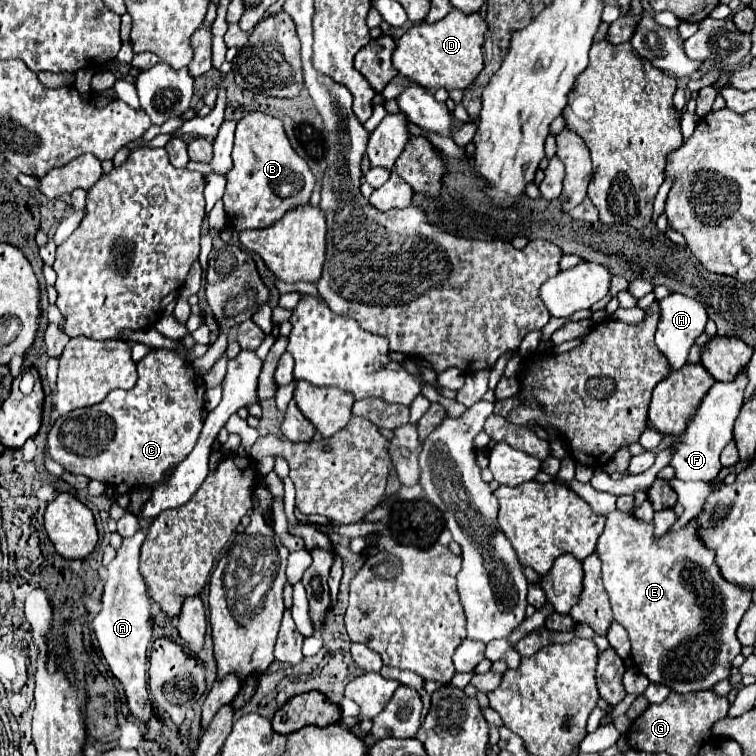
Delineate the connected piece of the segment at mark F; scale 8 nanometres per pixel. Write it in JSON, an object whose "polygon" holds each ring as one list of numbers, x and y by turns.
{"polygon":[[744,369,742,373,738,373,738,377,734,381,728,381,728,383,718,381,706,393,698,411,690,419,688,429,680,435,680,447,676,449,676,453,670,461,670,465,676,469,678,479,682,479,682,481,712,481,714,477,718,477,718,473,722,469,720,451,734,437,732,427,734,427,734,421,742,407,742,395,744,395,746,383,748,383,748,377,746,377,746,369]]}

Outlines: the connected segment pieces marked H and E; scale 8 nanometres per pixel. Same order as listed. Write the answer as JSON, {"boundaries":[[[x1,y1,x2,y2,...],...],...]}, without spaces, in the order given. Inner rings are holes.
{"boundaries":[[[670,293,668,297,660,299,658,305,660,321,658,321,658,329,656,329,656,345,668,357,672,369,680,369,686,363,688,351,690,351,694,339,704,331,704,325,708,321,706,309,698,301,682,295,682,293]],[[612,511,606,517,606,527,598,539,596,553,602,559,602,579,612,603,614,619,628,631,632,661,640,673,652,683,662,683,676,693,712,689,714,683,730,677,732,659,742,649,736,629,752,603,752,591,742,591,740,585,722,577,718,565,714,565,714,551,706,549,702,537,698,537,696,521,686,523,678,531,654,537,654,521,646,523,636,519,636,515]]]}

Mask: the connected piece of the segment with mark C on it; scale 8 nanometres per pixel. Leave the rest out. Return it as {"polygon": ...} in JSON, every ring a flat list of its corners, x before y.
{"polygon":[[152,349,142,361,138,361,138,383,130,391,114,389,102,403,94,407,74,409,58,417,52,423,52,429,48,431,48,453,54,461,58,461,64,467,64,471,98,479,104,485,162,485,170,479,170,475,186,459,186,455,192,453,200,437,204,391,204,379,192,367,192,363,180,359,170,349]]}

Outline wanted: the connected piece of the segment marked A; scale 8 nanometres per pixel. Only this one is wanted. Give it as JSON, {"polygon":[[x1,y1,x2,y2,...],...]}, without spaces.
{"polygon":[[140,519,140,529,132,537,124,537,118,555,106,567,106,585,102,595,102,611,92,621,100,651,110,667,110,673,122,683,128,709,140,721,148,721,154,713,147,684,148,643,152,637,152,617,150,617,150,595,146,593,144,577,138,571,140,547,146,539,150,521]]}

